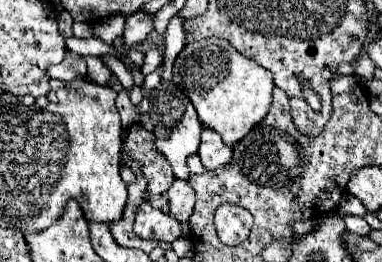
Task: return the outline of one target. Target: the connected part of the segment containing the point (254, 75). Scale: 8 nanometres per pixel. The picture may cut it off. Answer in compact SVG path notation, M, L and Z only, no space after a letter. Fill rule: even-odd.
M210 37L180 51L174 61L174 85L188 95L200 121L218 131L226 145L234 145L266 117L272 103L274 77L268 69L236 51L230 41Z

